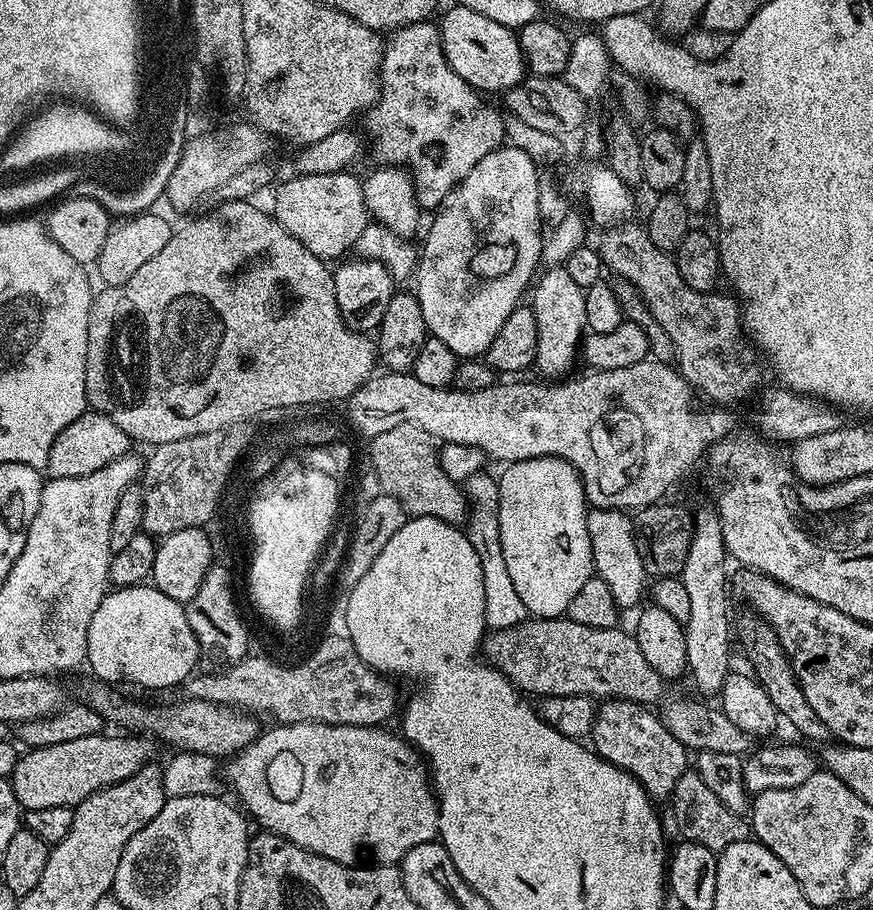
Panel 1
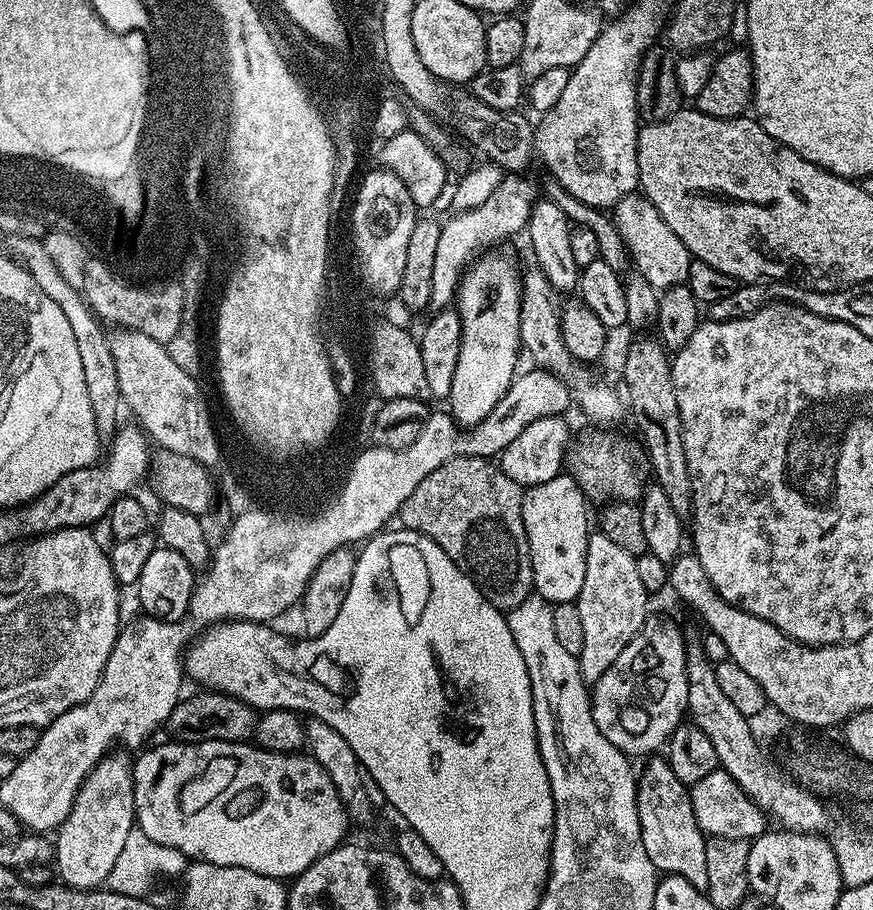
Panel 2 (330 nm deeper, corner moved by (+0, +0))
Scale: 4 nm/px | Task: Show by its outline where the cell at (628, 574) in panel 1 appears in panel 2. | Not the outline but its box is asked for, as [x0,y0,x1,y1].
[574,531,650,685]

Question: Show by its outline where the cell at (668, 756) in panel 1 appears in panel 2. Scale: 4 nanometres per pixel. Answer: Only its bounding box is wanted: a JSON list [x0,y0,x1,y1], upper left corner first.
[636,759,707,889]

